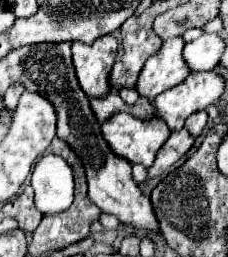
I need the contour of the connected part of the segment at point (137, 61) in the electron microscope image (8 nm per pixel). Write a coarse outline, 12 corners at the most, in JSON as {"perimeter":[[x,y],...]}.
{"perimeter":[[132,17],[122,25],[124,57],[114,63],[110,85],[134,87],[146,59],[162,39],[154,17]]}

